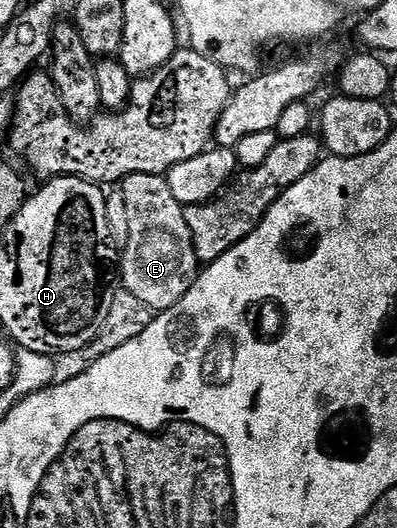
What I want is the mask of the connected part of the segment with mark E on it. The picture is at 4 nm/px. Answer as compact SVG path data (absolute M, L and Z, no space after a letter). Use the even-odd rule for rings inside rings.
M132 174L127 176L119 186L123 200L127 200L127 228L129 240L124 243L119 254L119 282L128 289L136 299L149 306L151 311L160 312L171 308L193 287L193 281L199 273L199 263L191 240L191 228L187 228L185 207L171 196L167 180L160 174Z

